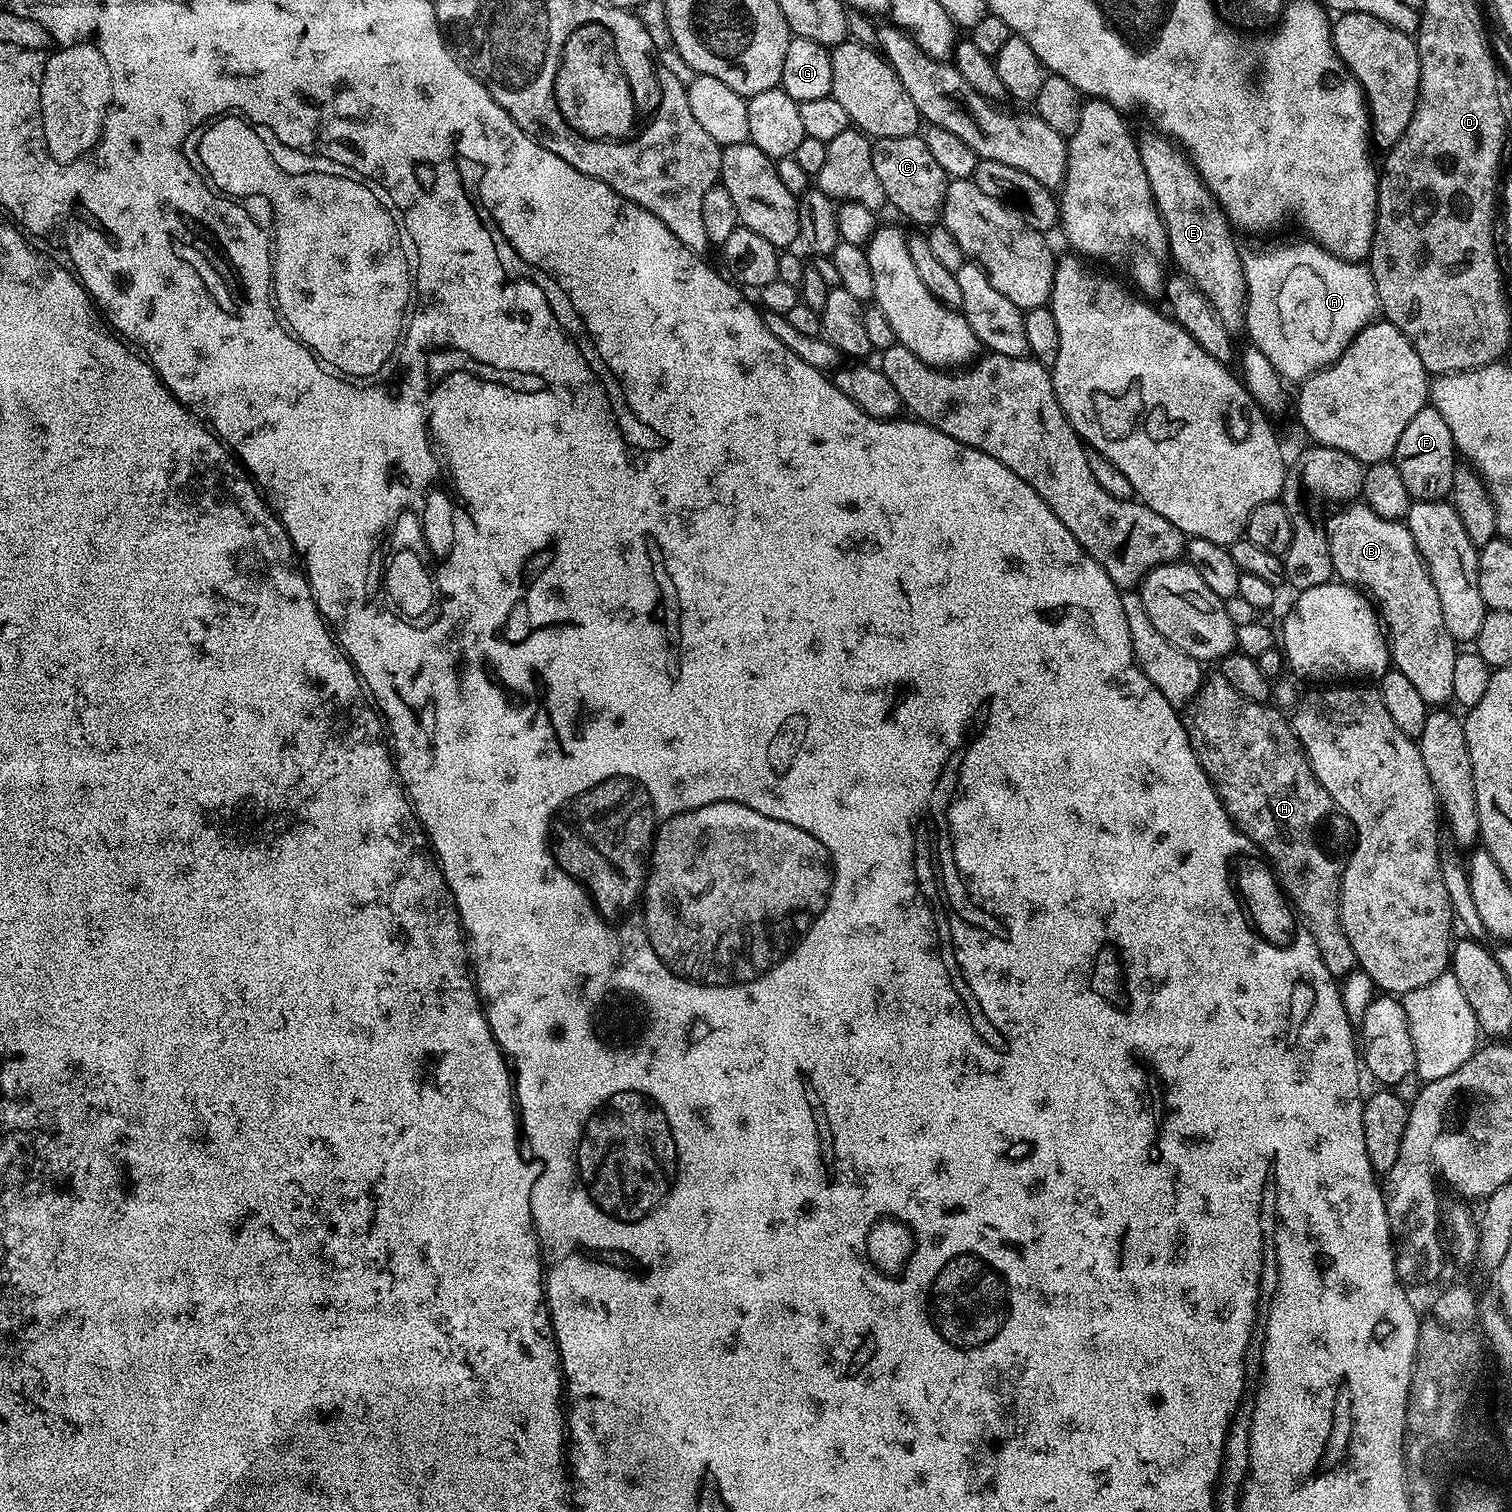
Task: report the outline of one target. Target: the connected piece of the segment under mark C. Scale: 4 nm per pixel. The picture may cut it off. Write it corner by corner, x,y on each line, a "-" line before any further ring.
923,135
907,136
906,138
882,138
876,140
872,145
874,154
874,170
878,174
878,179
882,181
882,190
886,190
886,198
891,207
896,207
908,220
913,220
916,224
931,226
941,219
944,211
944,199
948,189
949,177
938,166
938,162
930,154
930,149
926,147

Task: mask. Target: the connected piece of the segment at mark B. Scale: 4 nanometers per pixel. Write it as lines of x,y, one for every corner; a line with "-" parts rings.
1353,502
1333,512
1336,513
1333,516
1331,513
1326,520
1333,573
1343,583
1363,586
1378,601
1378,612
1386,627
1390,660
1395,671
1410,678
1410,683
1418,690
1418,694
1422,694
1429,706
1447,705
1444,703
1449,703
1454,694
1454,658
1458,651
1458,641
1452,637
1450,630
1446,630
1446,622
1442,622
1442,606
1438,603
1438,592
1430,582
1430,574
1418,554
1407,523
1382,518
1374,514
1374,510
1370,510
1363,502

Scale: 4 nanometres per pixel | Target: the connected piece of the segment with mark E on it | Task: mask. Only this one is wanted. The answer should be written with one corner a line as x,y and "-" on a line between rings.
1162,134
1140,136
1142,170
1150,182
1156,209
1168,235
1170,260
1181,273
1191,280
1210,302
1218,314
1222,326
1232,334
1244,328
1244,308
1248,304
1248,291
1244,277
1245,257
1232,237
1233,225
1224,213
1223,206
1216,200
1204,181
1196,175
1196,167
1187,155
1171,139

